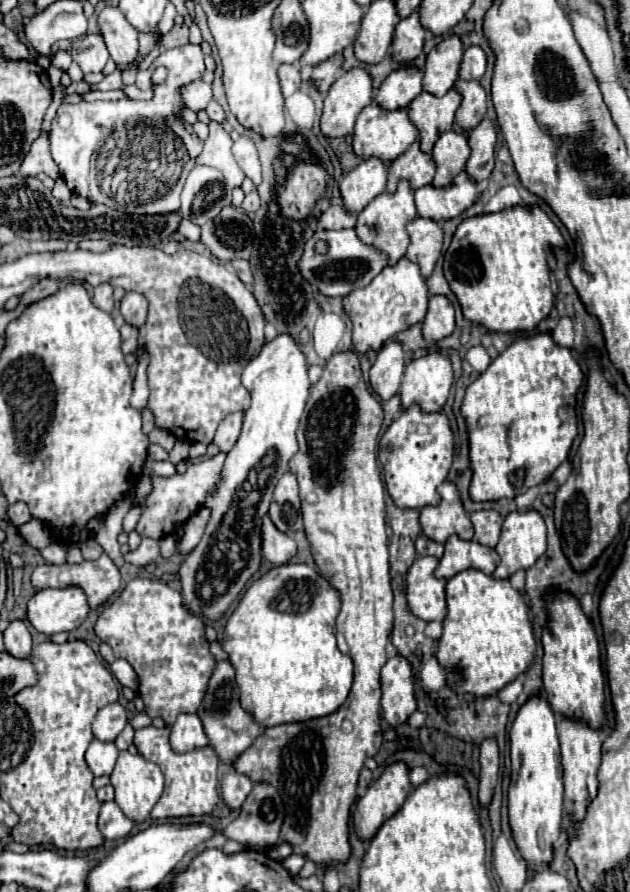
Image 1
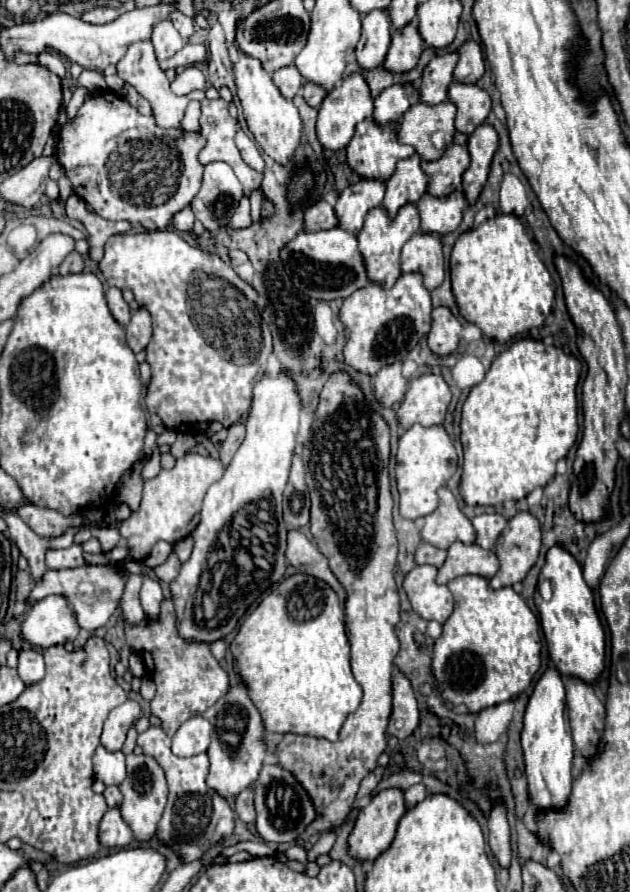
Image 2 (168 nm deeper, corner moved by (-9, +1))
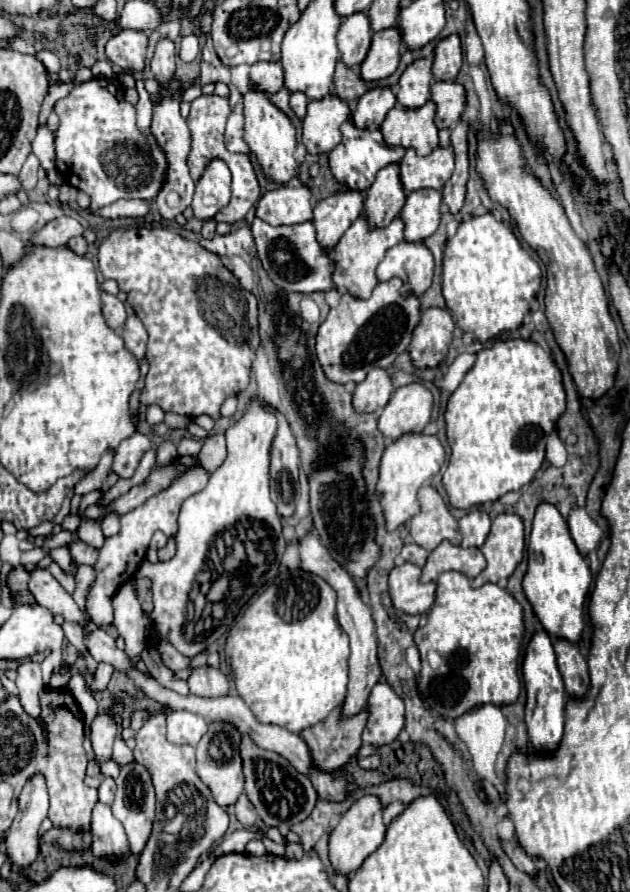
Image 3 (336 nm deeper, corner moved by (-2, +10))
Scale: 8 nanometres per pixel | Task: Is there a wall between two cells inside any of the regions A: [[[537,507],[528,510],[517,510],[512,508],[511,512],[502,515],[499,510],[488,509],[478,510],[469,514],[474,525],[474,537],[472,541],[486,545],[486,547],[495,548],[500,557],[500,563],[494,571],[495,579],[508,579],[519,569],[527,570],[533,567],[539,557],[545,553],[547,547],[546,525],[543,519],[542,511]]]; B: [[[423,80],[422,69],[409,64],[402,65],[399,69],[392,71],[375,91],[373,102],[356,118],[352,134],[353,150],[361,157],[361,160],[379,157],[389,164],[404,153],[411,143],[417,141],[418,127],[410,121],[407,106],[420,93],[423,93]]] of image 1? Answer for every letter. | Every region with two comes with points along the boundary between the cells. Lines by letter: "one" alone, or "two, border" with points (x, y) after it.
A: two, border (504, 515), (500, 532), (495, 548)
B: two, border (373, 102), (375, 101), (390, 109), (406, 108)

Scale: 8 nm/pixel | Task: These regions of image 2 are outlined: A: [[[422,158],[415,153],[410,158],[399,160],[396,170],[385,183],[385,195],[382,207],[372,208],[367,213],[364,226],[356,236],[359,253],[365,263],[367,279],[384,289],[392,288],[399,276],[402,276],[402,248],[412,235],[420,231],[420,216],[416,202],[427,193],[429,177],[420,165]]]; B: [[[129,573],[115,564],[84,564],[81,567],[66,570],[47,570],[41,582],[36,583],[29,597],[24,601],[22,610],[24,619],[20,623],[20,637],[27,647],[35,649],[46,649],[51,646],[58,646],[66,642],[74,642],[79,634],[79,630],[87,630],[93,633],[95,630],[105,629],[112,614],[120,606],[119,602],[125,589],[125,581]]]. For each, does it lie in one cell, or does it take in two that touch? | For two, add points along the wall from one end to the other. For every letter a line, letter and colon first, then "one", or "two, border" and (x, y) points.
A: two, border (415, 203), (405, 203), (391, 218), (386, 215), (383, 207)
B: two, border (24, 613), (46, 595), (62, 594), (72, 607), (76, 622), (80, 628)

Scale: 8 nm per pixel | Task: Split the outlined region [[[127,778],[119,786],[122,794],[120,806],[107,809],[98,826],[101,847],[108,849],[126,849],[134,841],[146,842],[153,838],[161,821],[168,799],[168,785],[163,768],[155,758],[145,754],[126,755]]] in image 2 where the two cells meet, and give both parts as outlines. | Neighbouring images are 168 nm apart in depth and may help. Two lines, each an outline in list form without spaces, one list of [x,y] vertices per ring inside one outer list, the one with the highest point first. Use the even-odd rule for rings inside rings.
[[[131,753],[126,755],[127,778],[119,786],[122,801],[118,806],[123,821],[133,831],[136,841],[146,842],[153,838],[161,821],[163,811],[168,799],[168,785],[163,768],[155,761],[155,758],[145,754]]]
[[[118,807],[107,809],[98,826],[101,847],[108,849],[126,849],[135,841],[133,831],[123,821]]]

